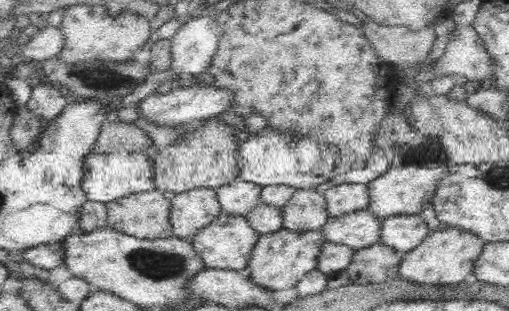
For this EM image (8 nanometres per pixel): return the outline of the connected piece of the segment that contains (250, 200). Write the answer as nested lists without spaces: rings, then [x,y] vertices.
[[[241,179],[216,187],[223,211],[245,215],[262,202],[262,189],[262,185]]]

